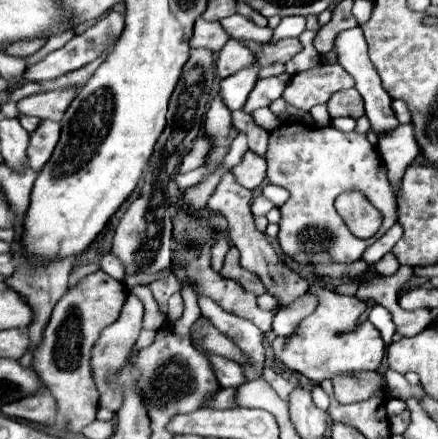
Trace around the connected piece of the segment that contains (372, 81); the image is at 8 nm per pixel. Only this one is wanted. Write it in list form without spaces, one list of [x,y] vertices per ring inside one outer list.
[[[353,28],[353,30],[345,30],[341,34],[337,34],[335,38],[335,52],[337,52],[337,60],[339,64],[355,78],[355,88],[357,92],[361,94],[363,102],[365,102],[365,116],[369,118],[373,130],[377,132],[387,132],[391,128],[395,128],[399,122],[395,120],[393,116],[393,110],[391,110],[391,96],[383,90],[381,86],[381,80],[379,80],[379,74],[375,70],[375,66],[371,64],[369,56],[367,56],[367,42],[363,38],[363,32],[359,32],[359,28]]]

